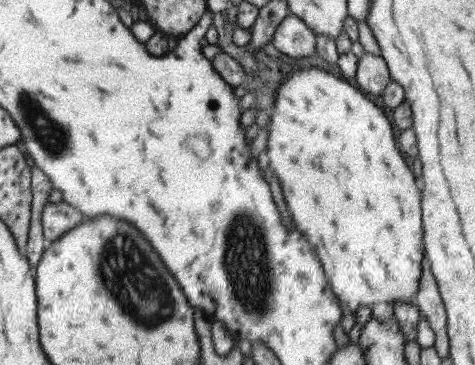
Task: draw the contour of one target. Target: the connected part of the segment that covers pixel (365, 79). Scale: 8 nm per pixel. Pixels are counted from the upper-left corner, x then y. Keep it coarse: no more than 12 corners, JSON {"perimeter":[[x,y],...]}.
{"perimeter":[[367,52],[355,78],[370,97],[382,94],[392,81],[386,61]]}

